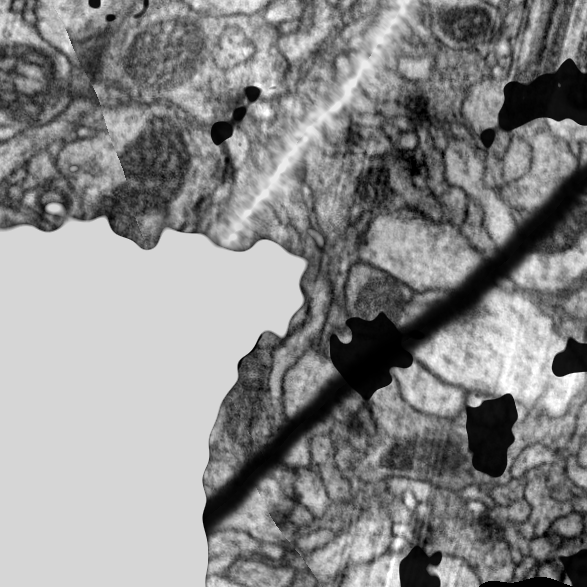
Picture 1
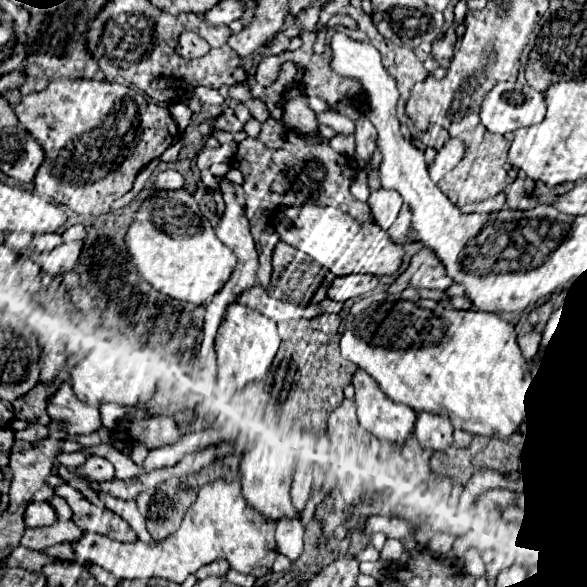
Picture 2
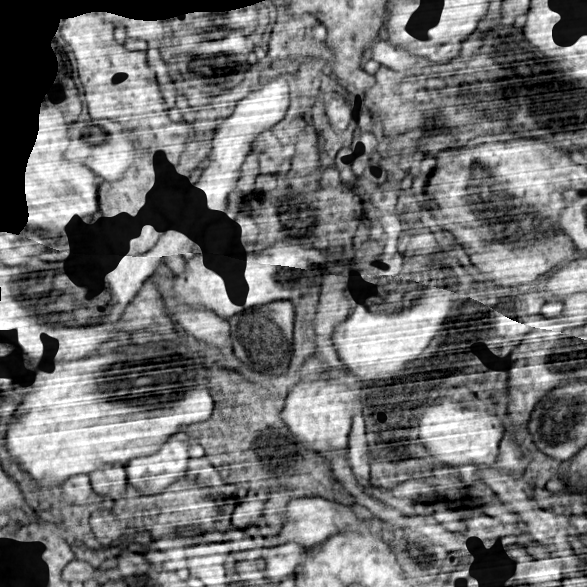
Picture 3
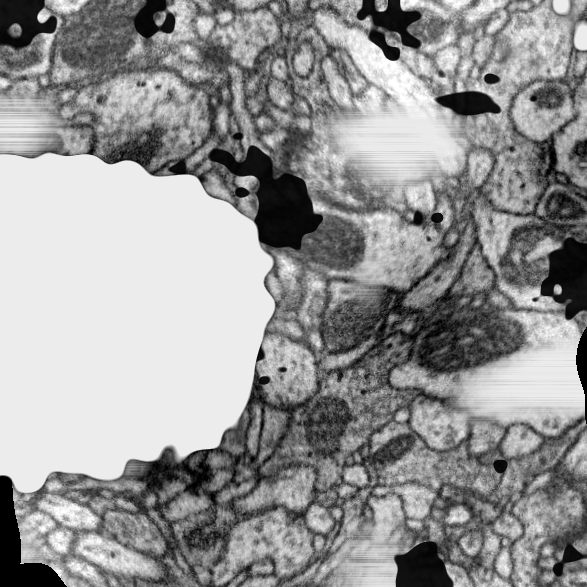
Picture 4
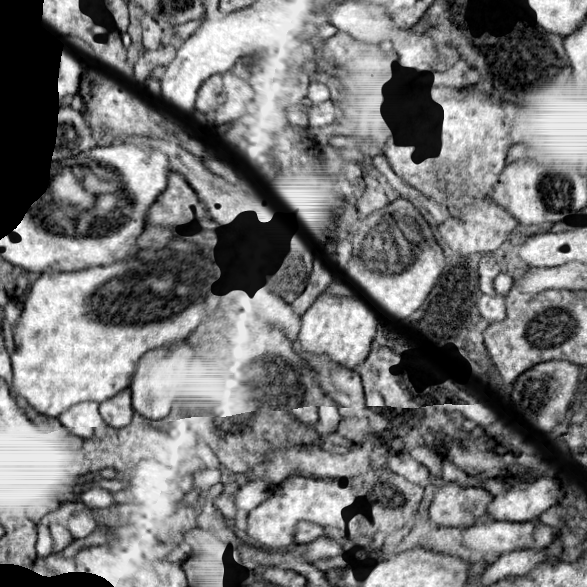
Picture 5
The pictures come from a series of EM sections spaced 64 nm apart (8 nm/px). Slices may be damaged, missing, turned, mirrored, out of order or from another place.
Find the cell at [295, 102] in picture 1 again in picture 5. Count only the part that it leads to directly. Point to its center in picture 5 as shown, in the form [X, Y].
[326, 113]

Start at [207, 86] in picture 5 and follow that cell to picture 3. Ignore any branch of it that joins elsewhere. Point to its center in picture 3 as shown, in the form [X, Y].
[247, 172]

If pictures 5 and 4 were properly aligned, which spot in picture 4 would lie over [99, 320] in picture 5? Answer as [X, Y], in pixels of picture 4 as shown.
[514, 352]

